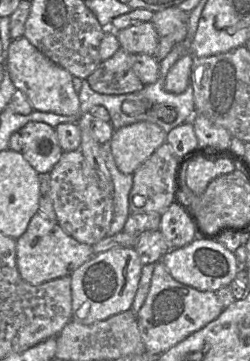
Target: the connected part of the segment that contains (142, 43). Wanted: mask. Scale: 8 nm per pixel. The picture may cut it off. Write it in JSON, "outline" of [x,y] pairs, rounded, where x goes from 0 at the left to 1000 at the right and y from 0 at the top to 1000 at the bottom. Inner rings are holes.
{"outline":[[[604,61],[520,72],[464,89],[480,130],[532,150],[620,150],[636,97]]]}

